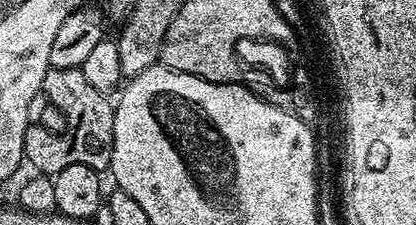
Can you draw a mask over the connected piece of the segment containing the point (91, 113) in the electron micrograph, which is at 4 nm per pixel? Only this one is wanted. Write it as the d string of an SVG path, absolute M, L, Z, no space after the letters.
M51 68L42 81L45 93L50 93L53 105L61 108L68 122L66 135L70 138L70 158L78 158L78 164L88 164L102 172L112 160L112 136L114 135L114 106L111 99L92 88L82 70Z

